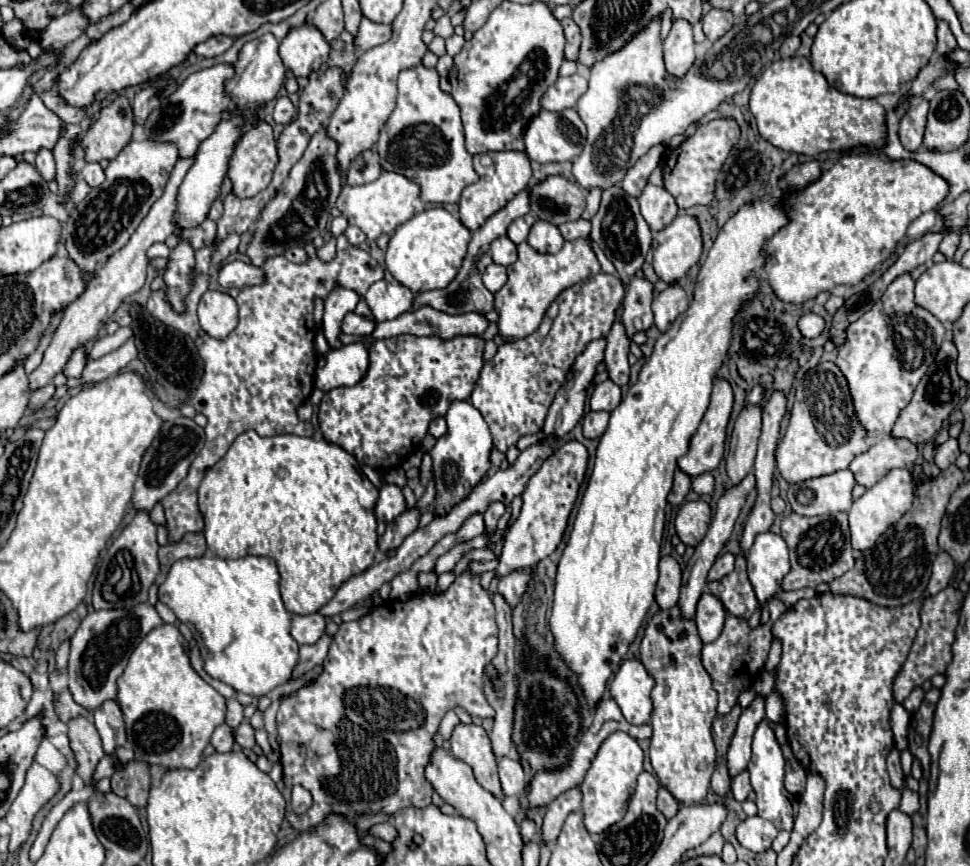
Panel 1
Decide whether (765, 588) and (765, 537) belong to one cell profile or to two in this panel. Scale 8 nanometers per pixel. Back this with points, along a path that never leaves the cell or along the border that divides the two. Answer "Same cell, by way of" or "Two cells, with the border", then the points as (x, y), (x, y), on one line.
Same cell, by way of (762, 576), (759, 549)

